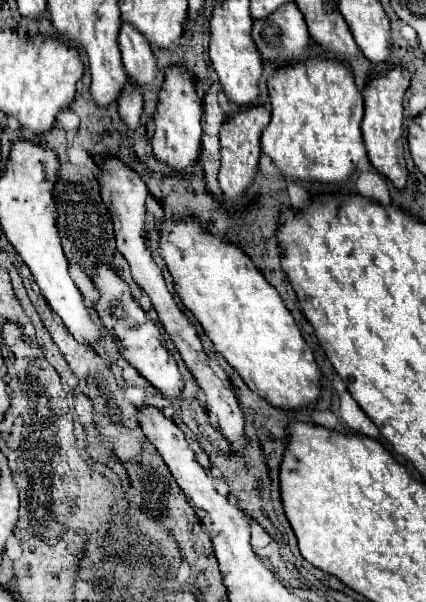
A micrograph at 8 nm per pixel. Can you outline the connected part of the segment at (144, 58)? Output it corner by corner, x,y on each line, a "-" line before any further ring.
122,23
118,33
118,47
128,77
140,87
146,87
146,83
152,81
156,75
156,65
152,49
144,35
140,35
140,31
136,31
136,27
132,27
130,23

